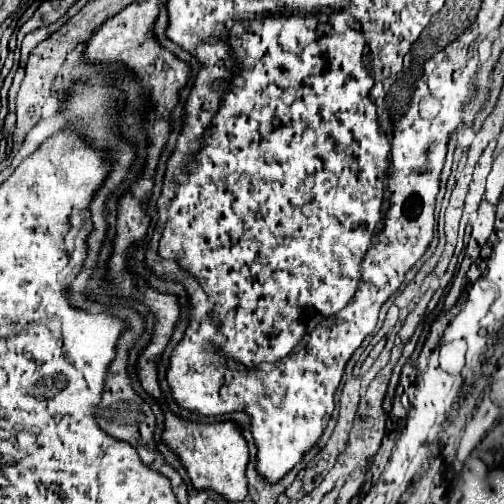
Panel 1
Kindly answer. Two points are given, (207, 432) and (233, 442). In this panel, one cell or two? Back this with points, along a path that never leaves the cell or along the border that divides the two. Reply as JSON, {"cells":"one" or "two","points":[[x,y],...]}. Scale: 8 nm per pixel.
{"cells":"one","points":[[220,439]]}

